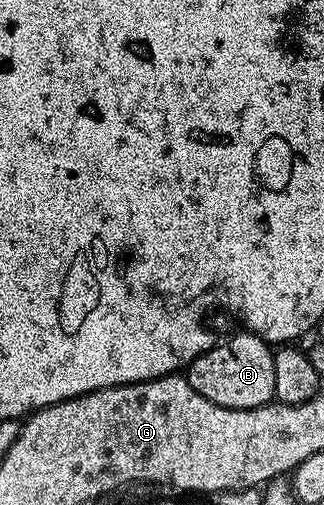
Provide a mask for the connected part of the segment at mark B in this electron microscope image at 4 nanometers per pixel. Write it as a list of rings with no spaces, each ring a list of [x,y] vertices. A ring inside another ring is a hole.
[[[240,330],[237,336],[229,340],[213,343],[209,352],[204,352],[194,363],[186,369],[186,379],[202,398],[214,402],[218,406],[227,408],[261,408],[263,404],[273,403],[276,391],[274,390],[274,362],[276,357],[267,340],[247,330]]]

